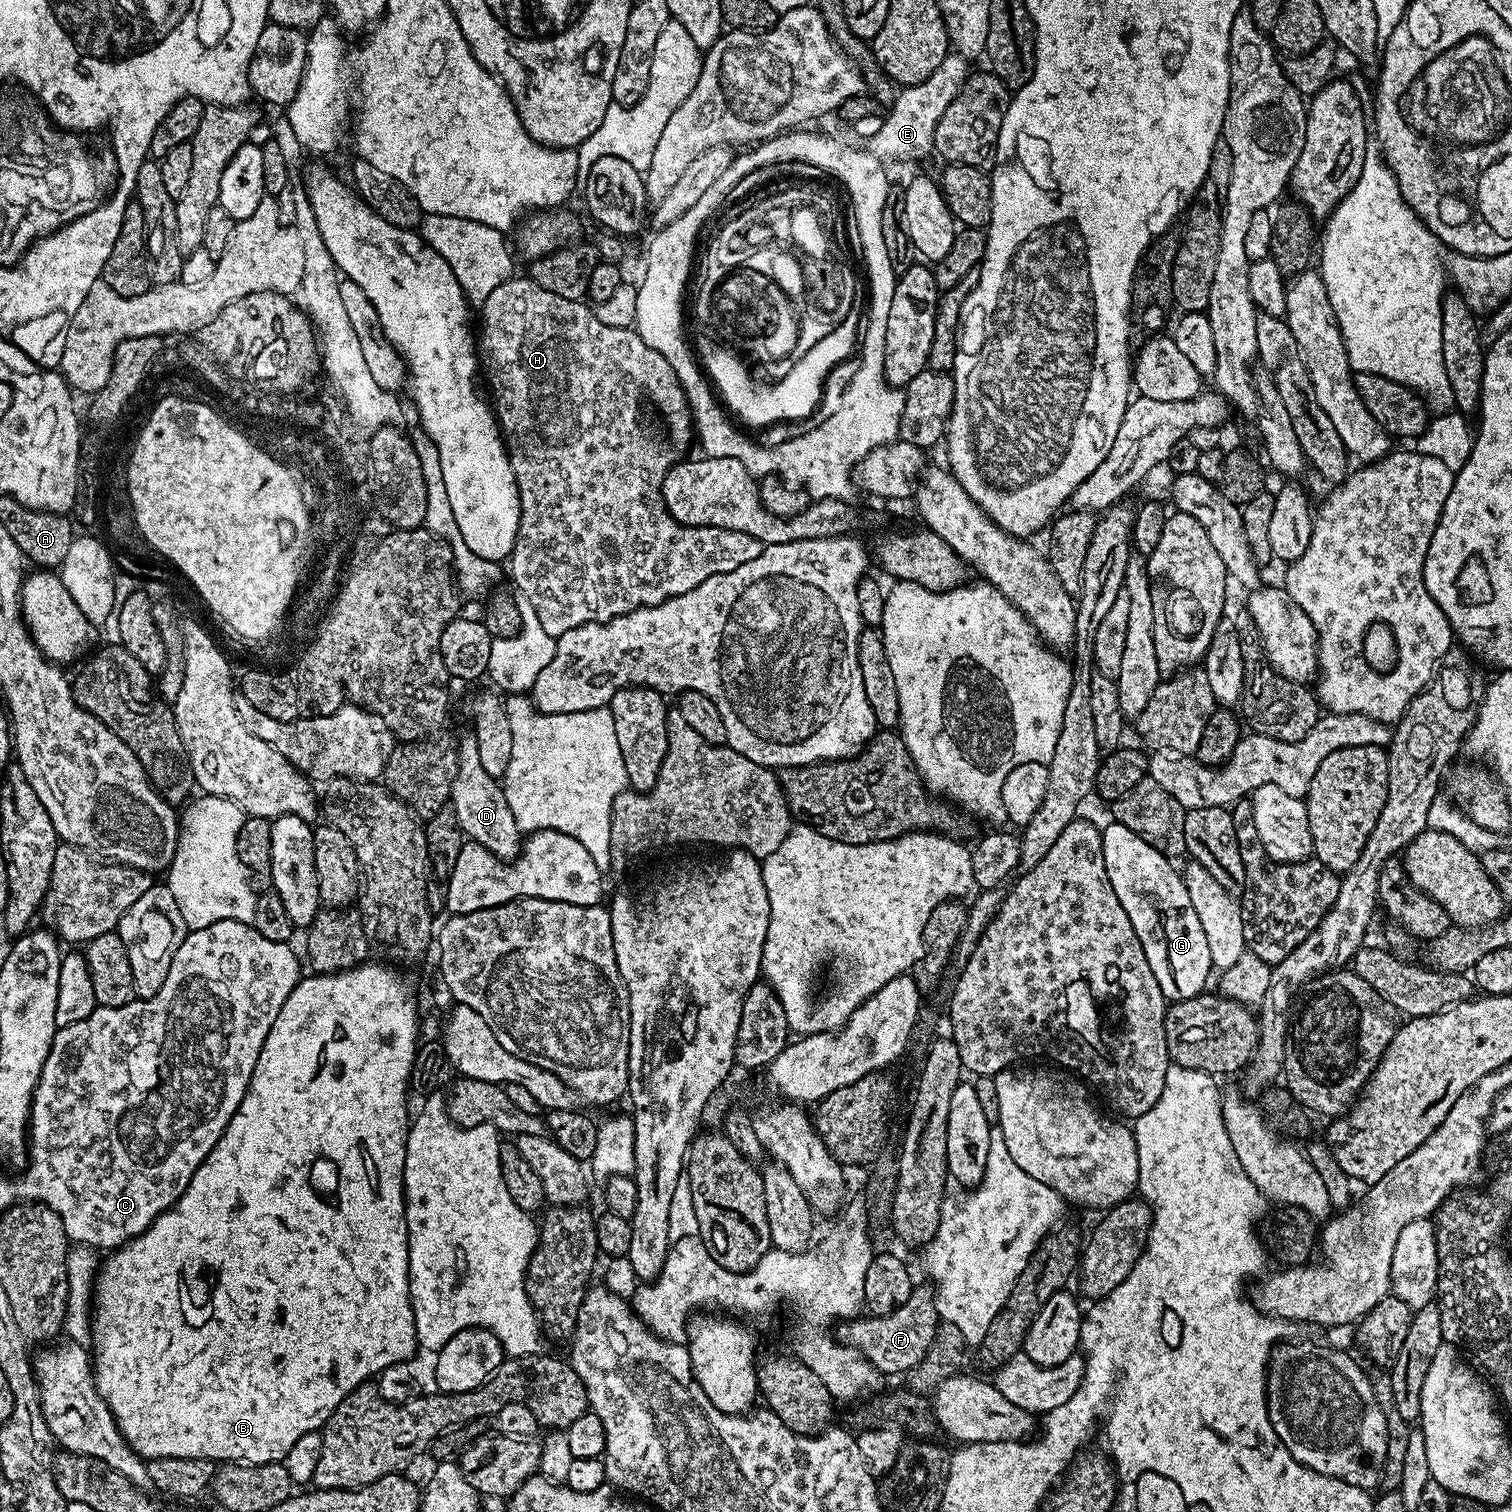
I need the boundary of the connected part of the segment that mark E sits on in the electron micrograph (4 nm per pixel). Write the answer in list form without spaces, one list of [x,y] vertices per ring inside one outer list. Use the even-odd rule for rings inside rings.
[[[952,52],[934,70],[930,78],[914,85],[903,87],[894,97],[888,116],[868,140],[864,142],[865,151],[881,160],[918,160],[933,151],[934,130],[946,112],[946,107],[957,97],[958,90],[970,74],[969,61],[960,53]]]

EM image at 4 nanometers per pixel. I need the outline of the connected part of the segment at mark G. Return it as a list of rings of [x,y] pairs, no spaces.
[[[1108,822],[1102,831],[1104,869],[1110,878],[1110,886],[1114,886],[1114,894],[1118,894],[1122,910],[1126,910],[1130,926],[1134,926],[1134,934],[1138,934],[1138,942],[1142,942],[1146,962],[1150,962],[1158,986],[1162,986],[1165,1001],[1175,1002],[1201,995],[1205,991],[1208,972],[1213,971],[1210,945],[1206,943],[1206,930],[1202,930],[1194,906],[1190,906],[1190,894],[1183,875],[1172,869],[1167,860],[1169,857],[1157,845],[1143,840],[1134,834],[1134,830]]]

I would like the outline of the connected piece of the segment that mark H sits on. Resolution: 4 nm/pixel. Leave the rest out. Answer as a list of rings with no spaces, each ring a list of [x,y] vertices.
[[[519,274],[513,275],[511,279],[495,287],[484,304],[479,305],[478,312],[481,320],[480,328],[478,324],[478,364],[482,369],[483,379],[485,376],[489,386],[492,387],[490,400],[494,405],[496,422],[500,425],[500,435],[508,450],[510,466],[520,495],[518,534],[510,557],[512,580],[516,583],[515,591],[529,599],[534,606],[541,633],[558,637],[566,634],[566,630],[574,630],[583,624],[590,622],[605,624],[615,616],[661,604],[664,600],[674,598],[678,594],[686,594],[686,590],[694,590],[694,586],[706,582],[706,578],[730,570],[738,570],[738,566],[746,566],[746,562],[754,562],[754,558],[762,554],[764,543],[750,534],[710,526],[691,528],[677,522],[666,510],[664,500],[660,497],[660,487],[664,475],[674,463],[674,457],[670,449],[663,448],[658,441],[651,440],[644,433],[644,428],[640,425],[640,399],[643,396],[652,399],[653,406],[664,415],[664,420],[668,423],[668,432],[672,435],[673,442],[680,448],[686,447],[691,440],[693,443],[694,417],[690,411],[688,398],[684,394],[684,388],[680,385],[680,379],[674,374],[670,362],[666,362],[666,358],[658,354],[658,350],[646,346],[646,342],[642,342],[642,338],[636,331],[632,328],[605,326],[602,322],[598,322],[595,311],[584,300],[562,298],[538,286],[538,282],[534,282],[527,275],[519,276]]]

